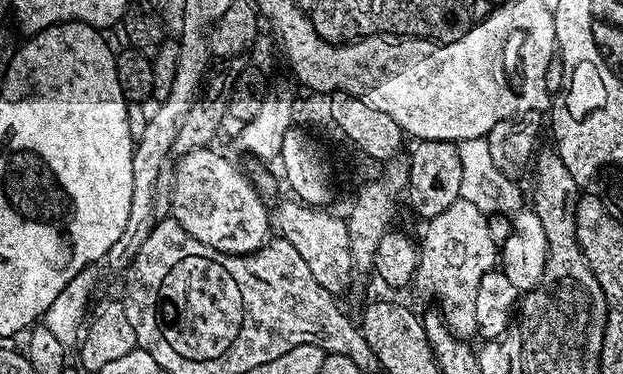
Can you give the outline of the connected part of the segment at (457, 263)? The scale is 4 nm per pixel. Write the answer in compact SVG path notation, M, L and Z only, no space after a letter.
M459 200L456 203L452 203L452 207L447 207L444 211L440 211L440 215L429 218L425 222L426 225L426 238L421 238L420 248L418 250L418 270L414 276L412 282L413 288L418 288L420 292L426 297L435 297L436 300L442 304L442 310L440 310L441 316L445 318L447 325L450 330L458 334L463 339L470 339L477 334L478 328L476 327L476 291L480 291L480 279L484 279L484 275L489 273L491 269L495 268L496 265L496 246L494 245L492 238L488 235L488 221L487 214L480 211L480 207L472 207L472 203L467 201Z

